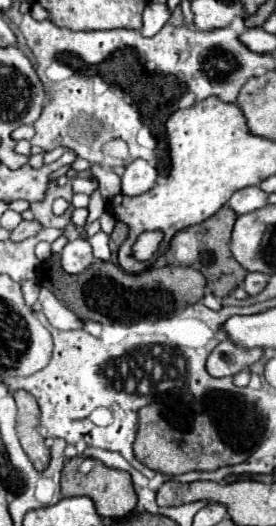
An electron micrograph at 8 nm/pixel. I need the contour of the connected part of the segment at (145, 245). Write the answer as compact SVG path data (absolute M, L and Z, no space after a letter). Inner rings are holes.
M146 231L146 233L142 233L136 239L136 243L134 243L134 257L138 261L152 259L152 255L156 253L160 241L162 241L162 233L158 233L158 231Z

